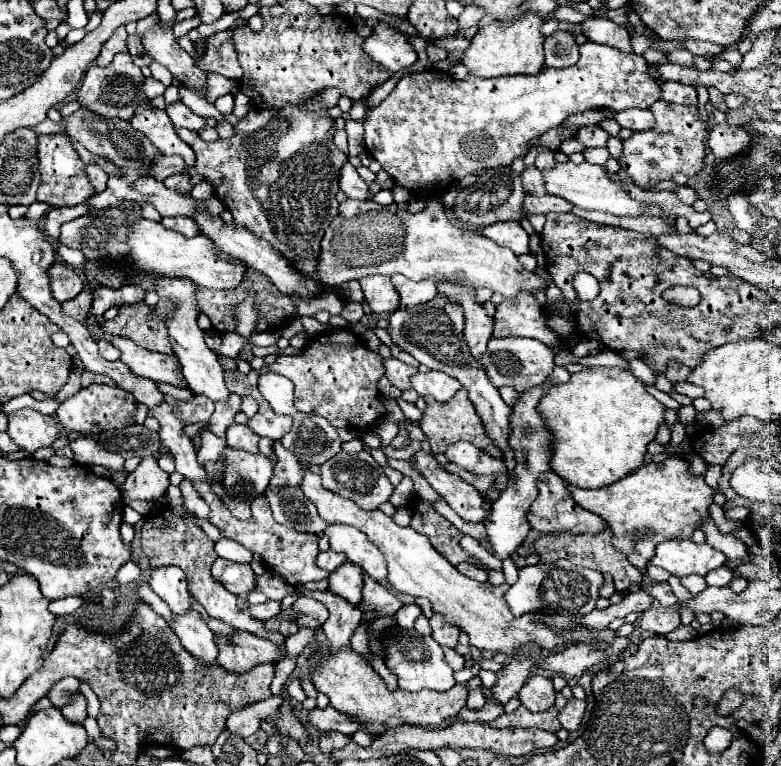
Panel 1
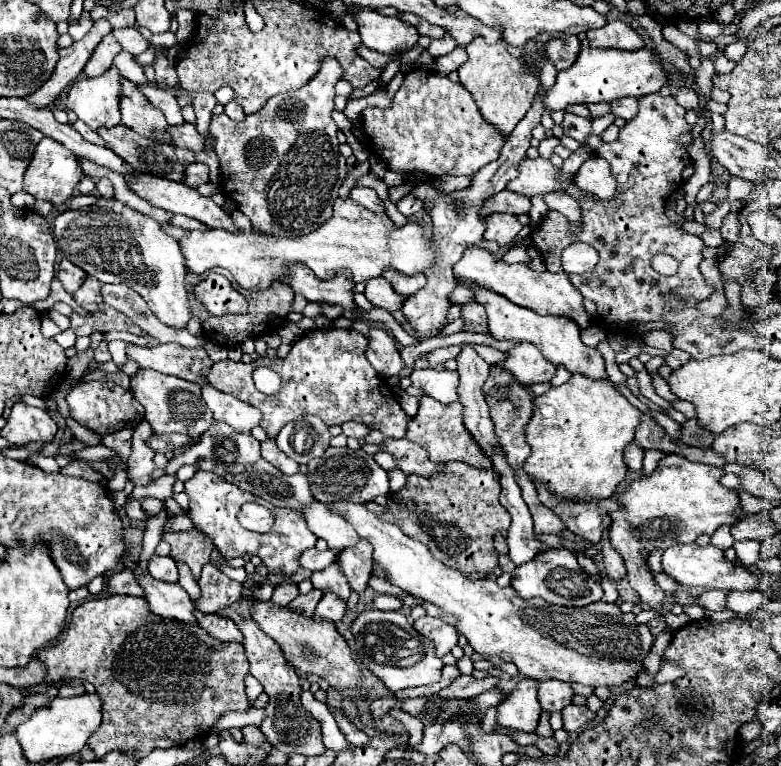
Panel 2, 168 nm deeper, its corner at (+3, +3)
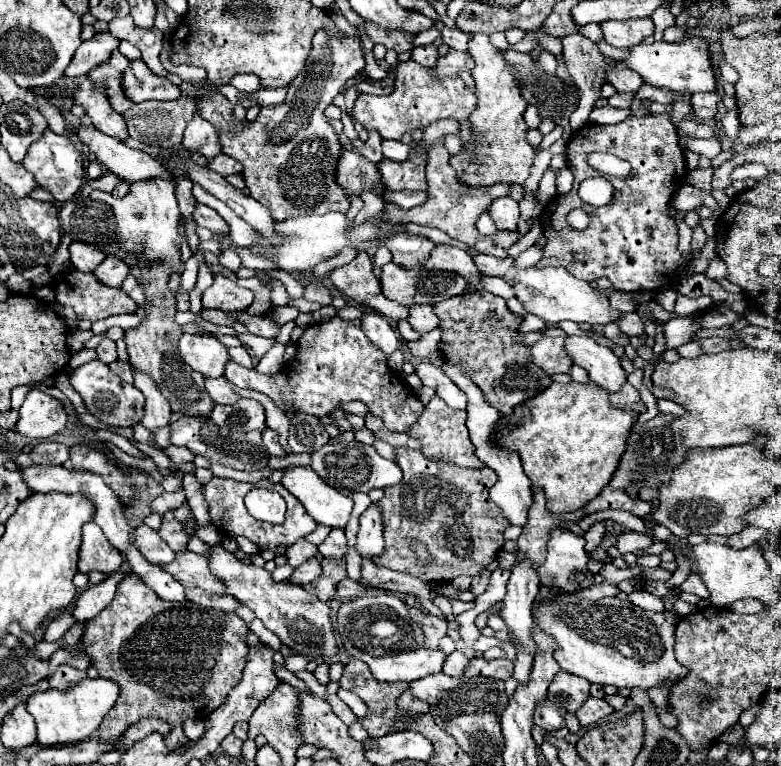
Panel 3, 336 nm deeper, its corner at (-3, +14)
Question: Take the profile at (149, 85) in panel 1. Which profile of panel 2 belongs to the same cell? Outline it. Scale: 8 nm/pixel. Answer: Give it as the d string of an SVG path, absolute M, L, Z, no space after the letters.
M119 52L115 56L115 66L119 68L121 76L125 76L127 80L135 82L135 84L147 84L147 78L143 74L143 66L135 62L135 58L127 52Z

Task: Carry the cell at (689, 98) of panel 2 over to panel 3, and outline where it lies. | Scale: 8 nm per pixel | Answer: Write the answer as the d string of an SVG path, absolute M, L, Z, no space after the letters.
M695 93L691 97L691 109L697 119L711 121L717 113L717 93Z

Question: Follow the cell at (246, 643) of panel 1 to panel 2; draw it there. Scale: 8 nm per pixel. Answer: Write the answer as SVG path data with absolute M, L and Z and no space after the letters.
M199 610L195 612L195 618L217 640L223 640L223 642L243 642L243 634L241 634L241 630L237 628L237 624L231 618L219 616L219 614L203 614Z

